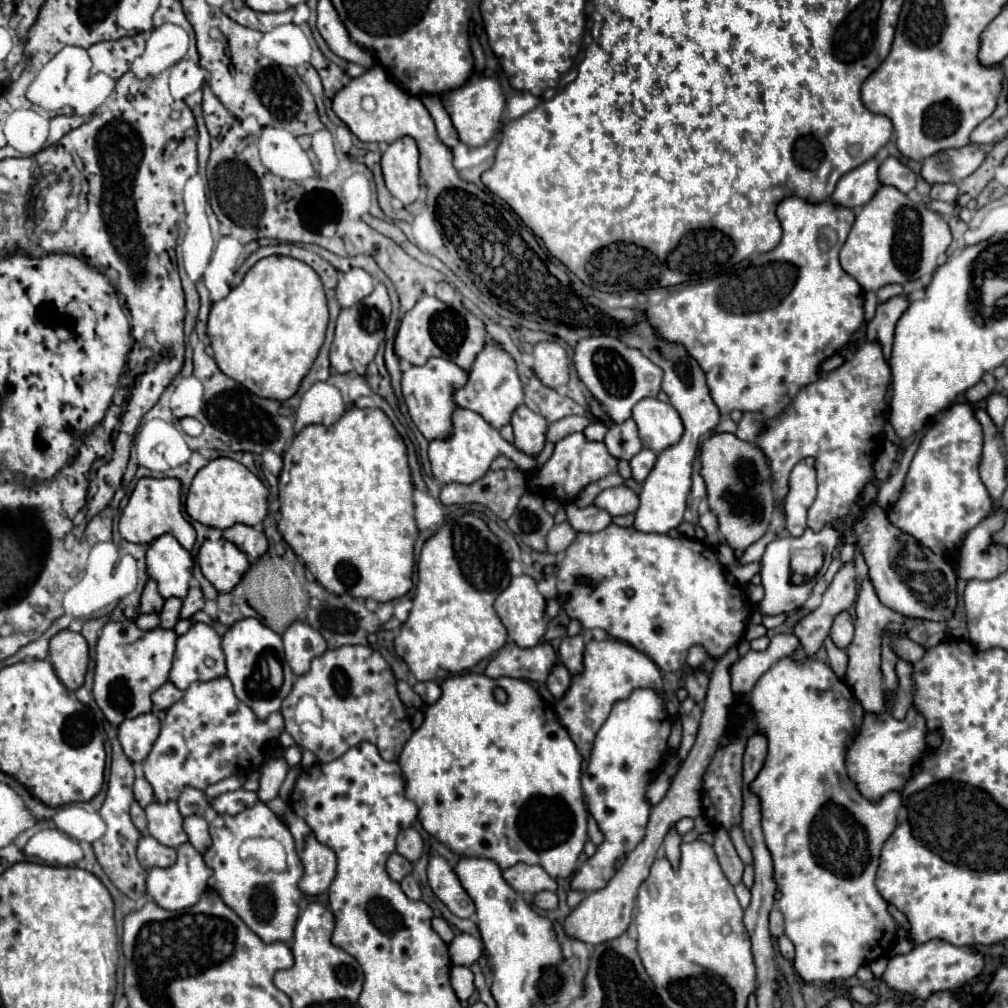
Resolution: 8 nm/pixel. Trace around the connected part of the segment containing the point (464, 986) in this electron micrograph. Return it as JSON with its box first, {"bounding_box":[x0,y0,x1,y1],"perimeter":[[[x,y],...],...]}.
{"bounding_box":[449,966,475,1000],"perimeter":[[[451,966],[449,980],[451,980],[451,988],[459,1000],[469,1000],[469,996],[475,992],[473,978],[475,976],[469,966]]]}

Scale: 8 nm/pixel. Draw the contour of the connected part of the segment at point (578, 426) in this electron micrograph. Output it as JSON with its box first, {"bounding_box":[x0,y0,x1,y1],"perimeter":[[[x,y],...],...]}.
{"bounding_box":[547,416,591,442],"perimeter":[[[565,416],[557,422],[551,422],[547,428],[547,440],[557,442],[559,438],[565,438],[571,432],[583,432],[591,420],[587,416]]]}

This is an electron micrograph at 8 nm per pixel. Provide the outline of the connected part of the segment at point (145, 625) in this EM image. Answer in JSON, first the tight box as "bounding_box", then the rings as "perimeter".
{"bounding_box":[135,614,159,630],"perimeter":[[[139,614],[135,624],[141,630],[155,630],[159,626],[159,614]]]}

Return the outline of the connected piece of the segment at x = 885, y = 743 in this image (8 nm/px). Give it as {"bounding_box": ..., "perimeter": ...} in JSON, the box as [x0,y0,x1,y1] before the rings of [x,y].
{"bounding_box":[847,708,927,800],"perimeter":[[[913,708],[905,720],[895,720],[889,712],[865,714],[863,726],[851,748],[847,750],[847,772],[857,784],[859,792],[869,800],[879,800],[889,790],[901,790],[907,778],[911,778],[913,762],[921,756],[927,744],[925,720]]]}

